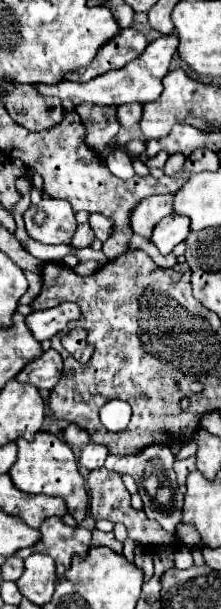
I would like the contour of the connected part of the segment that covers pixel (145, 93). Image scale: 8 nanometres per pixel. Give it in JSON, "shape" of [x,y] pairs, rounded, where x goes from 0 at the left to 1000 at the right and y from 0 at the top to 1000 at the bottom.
{"shape":[[[742,57],[715,61],[706,67],[670,71],[670,77],[652,80],[652,87],[633,94],[615,94],[606,100],[588,100],[570,110],[525,113],[525,117],[489,117],[471,123],[443,123],[434,130],[398,133],[398,136],[317,136],[317,133],[281,133],[253,140],[172,140],[172,153],[199,159],[271,159],[271,163],[362,163],[362,166],[407,166],[407,169],[471,169],[471,172],[561,172],[561,169],[670,169],[670,166],[706,166],[733,153],[733,130],[760,123],[769,113],[769,100],[778,90],[805,80],[805,57]]]}

